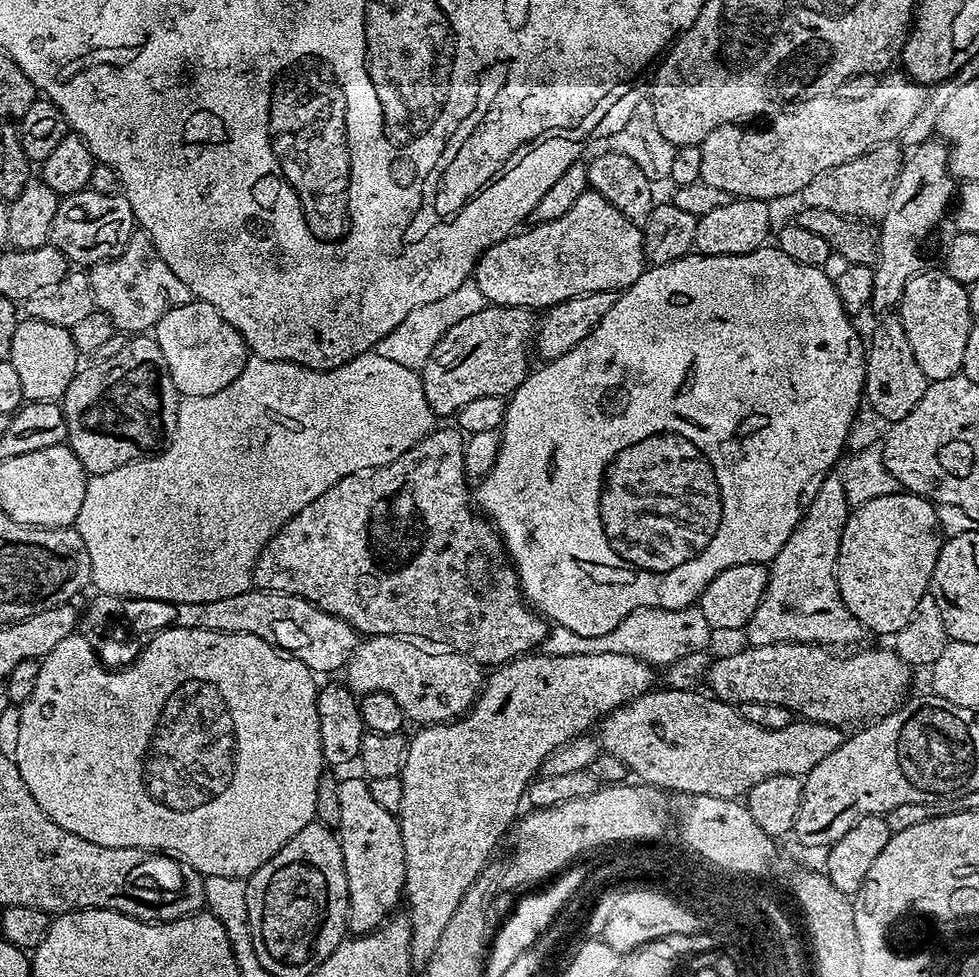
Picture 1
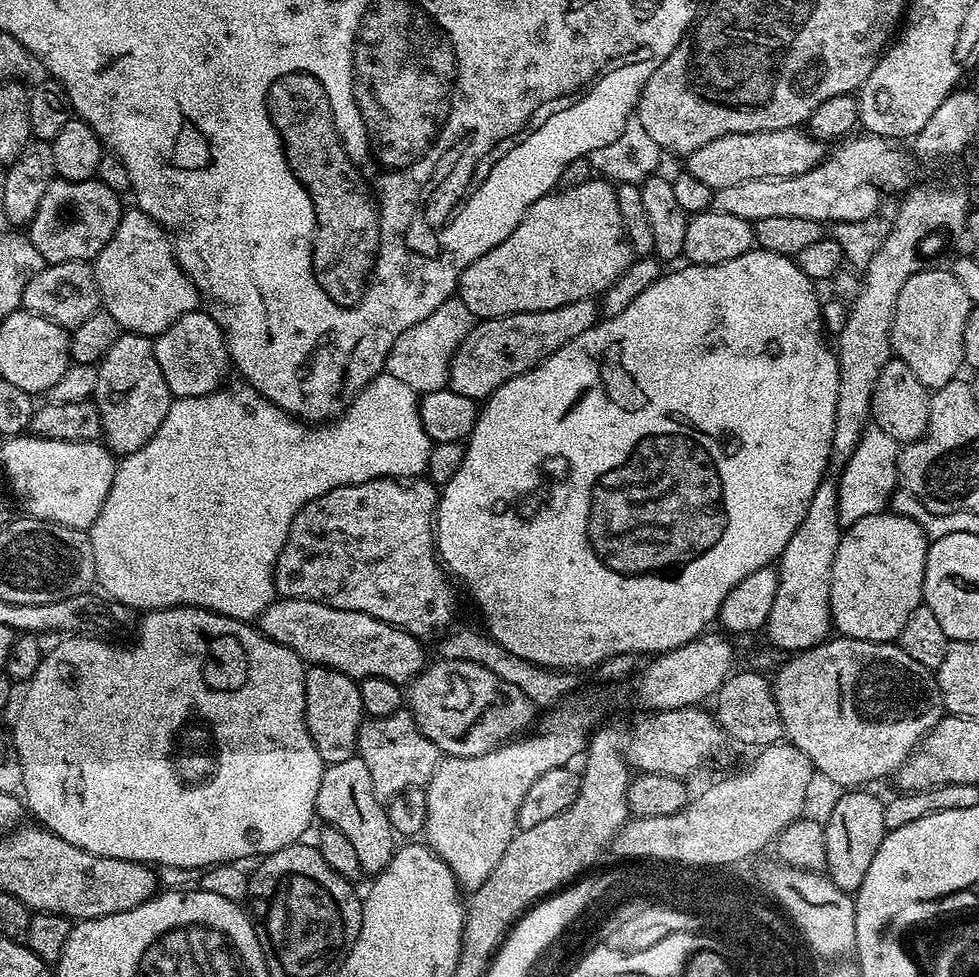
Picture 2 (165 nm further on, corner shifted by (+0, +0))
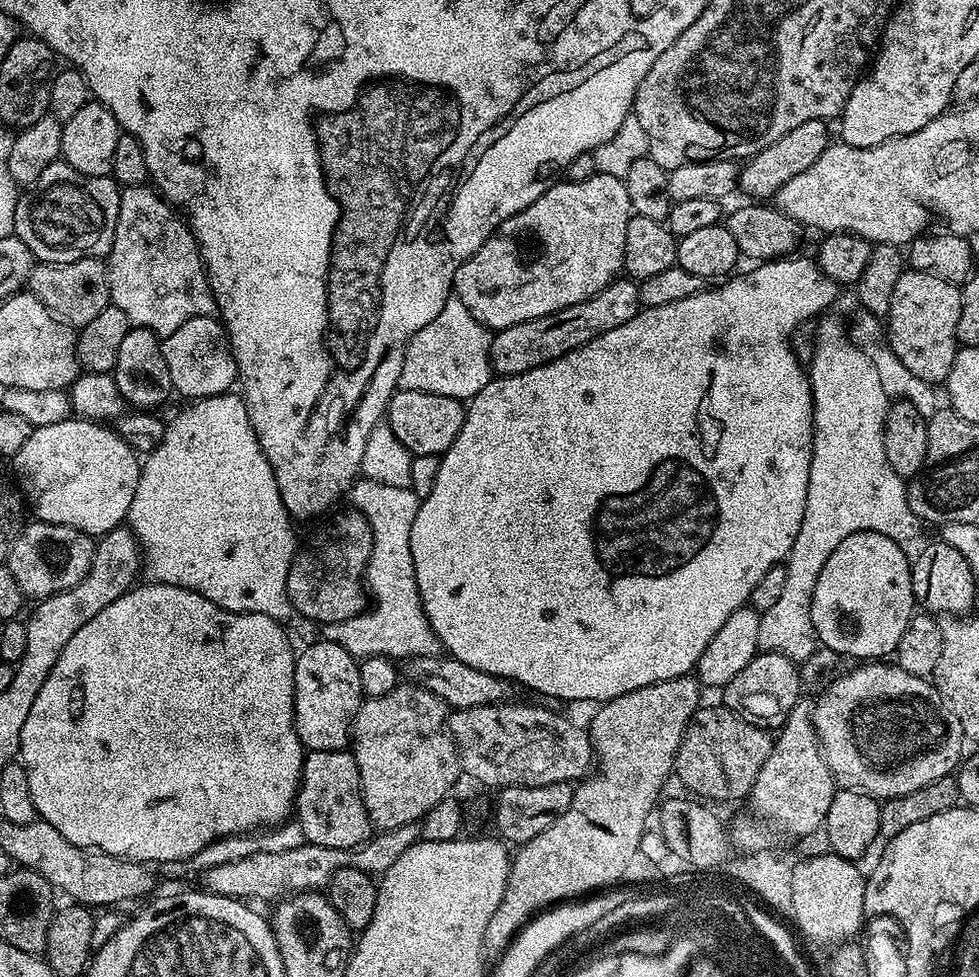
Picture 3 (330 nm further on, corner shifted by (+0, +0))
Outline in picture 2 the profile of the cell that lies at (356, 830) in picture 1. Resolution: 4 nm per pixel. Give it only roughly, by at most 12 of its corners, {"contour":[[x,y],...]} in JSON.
{"contour":[[359,755],[325,767],[316,816],[344,832],[361,873],[396,853],[387,807]]}

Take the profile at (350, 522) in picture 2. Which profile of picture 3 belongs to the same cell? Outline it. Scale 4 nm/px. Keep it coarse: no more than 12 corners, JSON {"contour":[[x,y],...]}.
{"contour":[[337,511],[292,557],[293,613],[320,626],[366,607],[371,526]]}

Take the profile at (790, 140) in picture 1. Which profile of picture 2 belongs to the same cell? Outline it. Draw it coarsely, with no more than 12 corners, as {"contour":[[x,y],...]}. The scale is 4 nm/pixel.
{"contour":[[800,128],[726,134],[687,153],[715,190],[797,176],[825,145]]}

